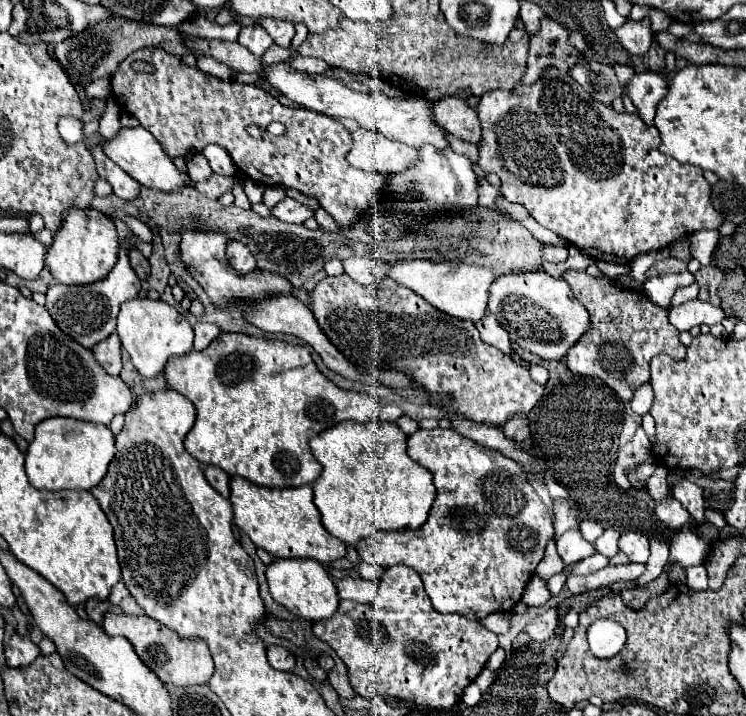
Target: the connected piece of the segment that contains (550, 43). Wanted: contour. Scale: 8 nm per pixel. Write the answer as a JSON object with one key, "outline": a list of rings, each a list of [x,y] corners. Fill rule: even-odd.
{"outline":[[[545,17],[545,23],[541,25],[541,31],[537,35],[531,35],[531,47],[529,47],[529,59],[527,59],[527,73],[523,75],[521,83],[535,83],[545,67],[553,65],[561,71],[567,71],[577,63],[579,53],[569,45],[567,41],[569,31],[561,27],[557,21]]]}

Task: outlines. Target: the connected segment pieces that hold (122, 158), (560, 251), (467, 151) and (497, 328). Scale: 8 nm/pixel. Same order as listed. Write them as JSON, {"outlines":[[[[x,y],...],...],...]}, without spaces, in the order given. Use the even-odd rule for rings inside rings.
{"outlines":[[[[135,127],[135,129],[121,129],[117,137],[113,137],[107,147],[105,153],[125,171],[129,173],[133,179],[137,179],[141,185],[153,189],[153,191],[163,191],[163,193],[173,193],[185,187],[193,187],[193,179],[191,175],[185,171],[179,171],[173,163],[173,159],[163,151],[163,147],[159,145],[159,141],[143,127]],[[113,147],[115,153],[113,153]]],[[[542,242],[543,245],[543,258],[551,263],[563,263],[568,258],[567,247],[549,247],[549,245]]],[[[447,135],[447,141],[449,141],[449,147],[457,153],[463,153],[467,157],[471,157],[473,161],[477,161],[477,145],[471,145],[471,143],[465,143],[461,139],[455,139],[453,135]]],[[[487,313],[487,317],[481,321],[481,323],[475,323],[477,331],[481,333],[481,339],[493,347],[497,347],[501,353],[505,355],[513,355],[513,347],[511,347],[511,341],[509,341],[509,335],[507,331],[497,323],[495,315],[493,313]]]]}

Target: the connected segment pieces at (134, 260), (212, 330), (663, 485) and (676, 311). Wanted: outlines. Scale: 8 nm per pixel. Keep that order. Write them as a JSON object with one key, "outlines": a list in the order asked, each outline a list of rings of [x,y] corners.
{"outlines":[[[[137,249],[131,251],[131,267],[141,281],[145,281],[149,277],[149,261]]],[[[195,323],[193,325],[193,331],[195,331],[195,351],[203,351],[221,331],[217,329],[217,325],[213,323]]],[[[659,463],[657,465],[657,471],[649,477],[649,483],[647,483],[647,491],[653,499],[663,499],[663,495],[669,491],[669,485],[667,485],[667,473],[669,469]]],[[[687,301],[679,307],[669,309],[669,321],[677,331],[689,331],[695,325],[715,325],[725,319],[725,311],[721,307],[713,307],[705,301]]]]}

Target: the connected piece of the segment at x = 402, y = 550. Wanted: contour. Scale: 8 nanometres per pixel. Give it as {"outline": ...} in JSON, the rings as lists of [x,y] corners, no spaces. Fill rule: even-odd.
{"outline":[[[419,429],[407,439],[407,455],[433,473],[437,499],[429,519],[415,531],[379,531],[357,545],[363,561],[379,567],[407,565],[419,573],[431,603],[441,613],[461,613],[469,619],[483,619],[495,611],[511,611],[523,597],[547,543],[553,539],[553,519],[537,497],[531,483],[521,475],[521,467],[461,435],[453,429]]]}

